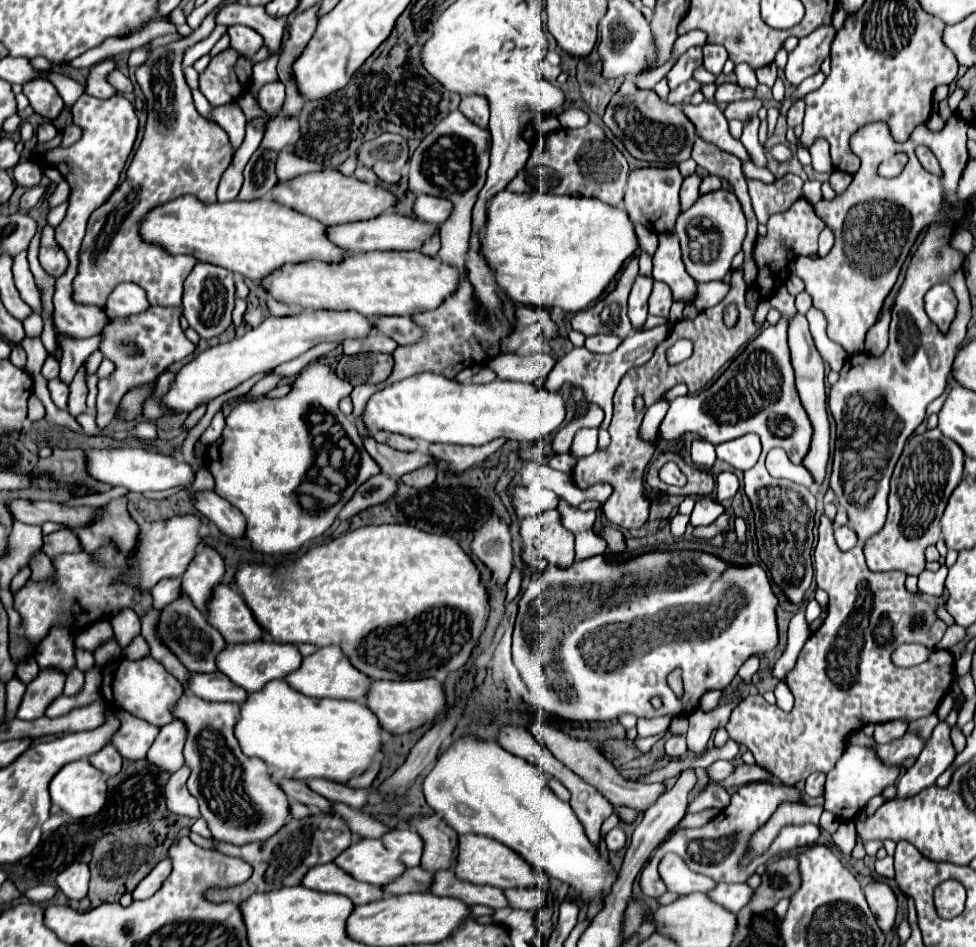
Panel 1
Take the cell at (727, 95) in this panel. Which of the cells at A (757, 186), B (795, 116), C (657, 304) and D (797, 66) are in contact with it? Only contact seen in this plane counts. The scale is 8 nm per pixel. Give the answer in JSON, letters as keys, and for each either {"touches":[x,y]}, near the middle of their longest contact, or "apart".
{"A":"apart","B":"apart","C":"apart","D":"apart"}

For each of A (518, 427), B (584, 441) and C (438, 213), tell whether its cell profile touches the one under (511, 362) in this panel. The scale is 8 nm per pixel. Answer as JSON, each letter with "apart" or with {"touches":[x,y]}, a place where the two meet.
{"A":{"touches":[517,381]},"B":"apart","C":"apart"}

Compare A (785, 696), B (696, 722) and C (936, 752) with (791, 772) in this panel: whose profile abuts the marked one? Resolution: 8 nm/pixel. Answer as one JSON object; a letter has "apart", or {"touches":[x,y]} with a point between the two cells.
{"A":{"touches":[793,702]},"B":{"touches":[730,713]},"C":{"touches":[940,701]}}

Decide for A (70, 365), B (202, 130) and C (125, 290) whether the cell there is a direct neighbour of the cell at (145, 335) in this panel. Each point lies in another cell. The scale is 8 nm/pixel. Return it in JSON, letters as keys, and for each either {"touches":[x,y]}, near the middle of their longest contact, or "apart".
{"A":{"touches":[101,341]},"B":{"touches":[165,306]},"C":{"touches":[129,315]}}

